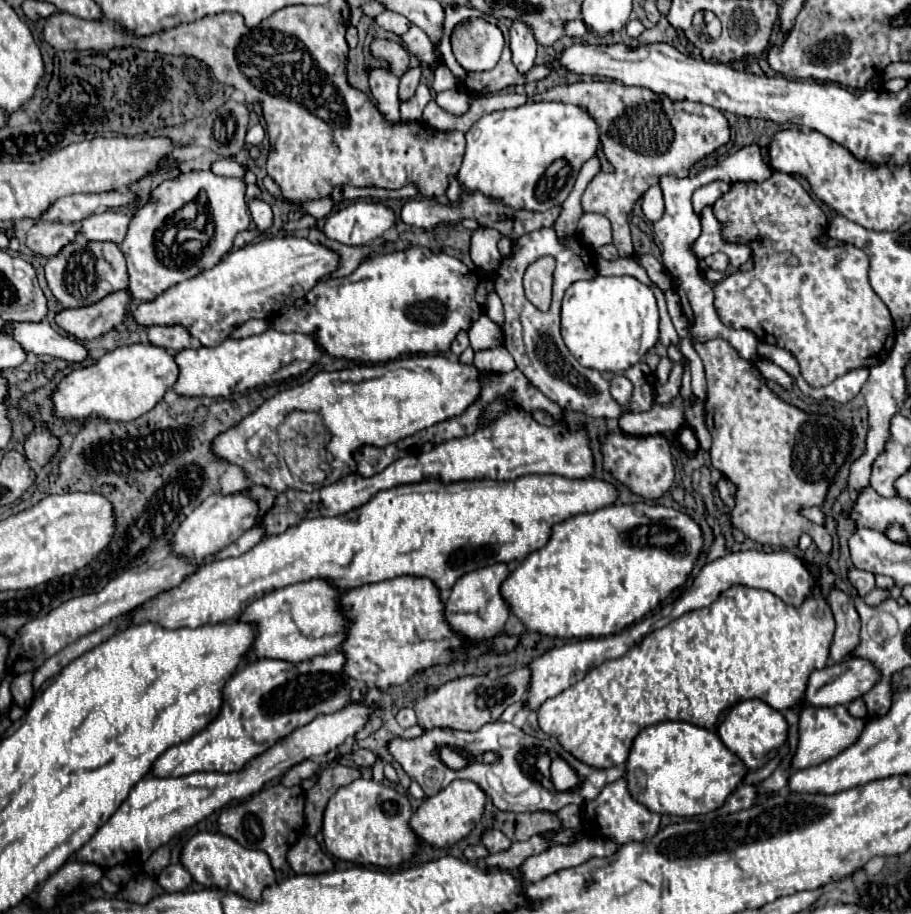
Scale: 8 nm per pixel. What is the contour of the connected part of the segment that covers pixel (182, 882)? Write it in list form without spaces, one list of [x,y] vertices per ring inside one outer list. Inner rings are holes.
[[[169,864],[159,874],[157,882],[159,882],[159,886],[165,892],[181,892],[181,890],[185,890],[193,882],[193,878],[181,864]]]

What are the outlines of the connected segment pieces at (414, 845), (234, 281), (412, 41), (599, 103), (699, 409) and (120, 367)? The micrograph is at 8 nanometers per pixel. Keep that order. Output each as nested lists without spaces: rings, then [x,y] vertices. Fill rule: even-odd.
[[[359,778],[343,788],[339,788],[327,808],[325,808],[325,820],[323,820],[323,842],[325,842],[325,848],[341,858],[341,860],[349,860],[349,862],[355,862],[355,864],[363,864],[363,866],[381,866],[381,868],[397,868],[405,862],[411,862],[413,856],[417,854],[419,850],[419,838],[417,834],[413,832],[413,828],[409,826],[409,820],[411,820],[411,814],[413,814],[413,808],[411,808],[411,802],[405,794],[397,792],[393,786],[387,786],[383,782],[375,782],[373,778],[367,780],[367,778]]]
[[[267,238],[229,252],[217,266],[171,286],[151,302],[133,310],[139,326],[183,326],[201,346],[219,346],[231,330],[251,318],[271,318],[283,306],[303,298],[311,286],[339,266],[339,254],[305,238]]]
[[[412,25],[400,38],[420,61],[430,65],[434,65],[438,61],[434,45],[419,27]]]
[[[595,80],[595,82],[577,82],[569,86],[555,86],[545,92],[523,96],[523,94],[493,94],[481,96],[471,102],[469,110],[461,116],[445,112],[437,102],[429,102],[423,108],[423,120],[439,132],[459,130],[467,132],[479,118],[505,108],[517,108],[531,102],[565,102],[575,104],[585,110],[599,128],[601,152],[613,166],[613,172],[599,172],[587,184],[581,196],[583,212],[597,212],[609,218],[613,226],[613,246],[621,258],[633,256],[633,244],[629,234],[629,214],[649,186],[659,184],[661,176],[673,174],[679,178],[687,176],[687,170],[729,142],[729,122],[711,106],[699,102],[673,102],[663,94],[651,94],[649,88],[625,86],[617,80]]]
[[[687,404],[687,412],[685,412],[685,418],[687,418],[687,424],[695,430],[695,436],[699,440],[699,446],[701,450],[709,452],[711,448],[711,436],[705,428],[705,422],[703,422],[703,404]]]
[[[129,344],[107,352],[95,364],[71,370],[53,388],[53,408],[55,416],[69,422],[81,420],[111,420],[111,422],[131,422],[163,398],[163,394],[175,384],[179,368],[175,366],[173,352],[153,344]]]

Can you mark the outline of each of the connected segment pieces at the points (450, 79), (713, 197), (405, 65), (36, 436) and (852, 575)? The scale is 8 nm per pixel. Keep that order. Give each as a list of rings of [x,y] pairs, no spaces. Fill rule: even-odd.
[[[445,64],[435,66],[435,80],[433,80],[433,90],[435,92],[443,92],[443,90],[449,90],[449,88],[455,88],[457,82],[459,80],[451,74],[451,70]]]
[[[715,180],[715,182],[709,182],[705,186],[701,186],[699,190],[695,190],[693,194],[693,210],[695,214],[699,214],[699,210],[703,210],[705,206],[713,206],[719,198],[719,194],[727,192],[727,182],[721,182],[721,180]]]
[[[375,38],[369,46],[369,52],[377,58],[387,62],[387,70],[401,78],[409,70],[409,50],[395,40],[387,38]]]
[[[37,428],[35,432],[29,434],[29,438],[25,442],[25,454],[27,454],[27,458],[45,466],[49,462],[51,454],[57,450],[57,446],[59,446],[59,440],[55,436],[51,436],[49,430]]]
[[[849,568],[849,574],[847,574],[849,582],[857,588],[857,594],[863,598],[869,590],[875,588],[875,578],[871,572],[865,572],[865,570],[857,570],[857,568]]]

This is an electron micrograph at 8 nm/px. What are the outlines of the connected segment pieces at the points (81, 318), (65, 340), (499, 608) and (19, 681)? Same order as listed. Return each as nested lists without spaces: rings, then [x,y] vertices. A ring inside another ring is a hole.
[[[127,290],[109,294],[107,298],[83,306],[83,308],[65,308],[57,312],[55,322],[67,334],[77,340],[93,340],[111,328],[117,328],[127,312]]]
[[[7,322],[7,326],[25,352],[63,358],[67,362],[81,362],[87,358],[87,350],[75,338],[57,334],[47,322]]]
[[[495,564],[459,578],[459,582],[451,590],[451,596],[445,600],[445,610],[443,610],[443,618],[451,626],[453,634],[473,644],[489,640],[497,632],[501,632],[505,620],[509,618],[509,606],[503,602],[499,586],[507,578],[507,574],[509,574],[507,564]]]
[[[27,672],[27,674],[19,674],[19,676],[13,676],[11,680],[11,696],[13,696],[13,704],[19,706],[19,708],[25,708],[29,706],[29,702],[33,700],[33,686],[31,686],[31,680],[33,680],[33,674]]]

